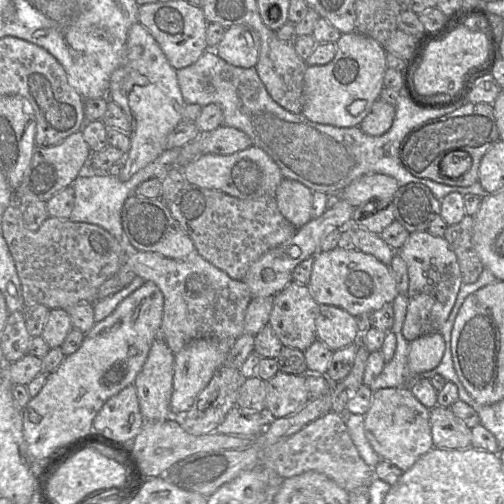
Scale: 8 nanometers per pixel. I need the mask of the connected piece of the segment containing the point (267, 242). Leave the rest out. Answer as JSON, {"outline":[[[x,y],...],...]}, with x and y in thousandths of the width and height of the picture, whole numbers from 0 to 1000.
{"outline":[[[369,363],[345,399],[329,407],[381,474],[389,500],[464,556],[480,556],[508,516],[577,474],[589,456],[556,421],[540,387],[474,395],[435,377]]]}

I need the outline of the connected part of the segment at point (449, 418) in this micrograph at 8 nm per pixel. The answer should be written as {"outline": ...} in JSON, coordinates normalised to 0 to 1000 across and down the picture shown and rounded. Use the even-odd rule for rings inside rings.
{"outline":[[[871,804],[853,812],[859,883],[875,891],[925,891],[937,881],[937,849],[911,831],[893,808]]]}

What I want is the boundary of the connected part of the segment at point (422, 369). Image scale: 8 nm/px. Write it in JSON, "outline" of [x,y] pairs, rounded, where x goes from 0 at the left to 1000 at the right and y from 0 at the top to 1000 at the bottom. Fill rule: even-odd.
{"outline":[[[871,657],[841,663],[812,683],[812,764],[835,742],[861,732],[883,696],[883,677]]]}

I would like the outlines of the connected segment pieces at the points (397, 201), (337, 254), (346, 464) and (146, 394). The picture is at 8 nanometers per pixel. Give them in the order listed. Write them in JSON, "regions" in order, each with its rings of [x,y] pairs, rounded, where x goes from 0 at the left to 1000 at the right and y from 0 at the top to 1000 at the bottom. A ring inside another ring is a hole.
{"regions":[[[[815,361],[794,369],[778,393],[782,431],[813,462],[847,456],[855,437],[873,425],[873,399],[835,363]]],[[[669,488],[655,498],[631,498],[613,562],[621,593],[635,605],[675,609],[700,627],[752,615],[792,585],[782,546],[770,526],[710,494],[685,496]]],[[[663,815],[615,837],[569,871],[526,889],[518,923],[542,931],[560,948],[575,948],[617,933],[629,935],[645,940],[688,976],[710,966],[732,968],[744,946],[742,931],[726,921],[700,879],[681,823]]],[[[313,667],[264,758],[288,837],[323,835],[339,825],[343,744],[345,702],[325,673]]]]}

